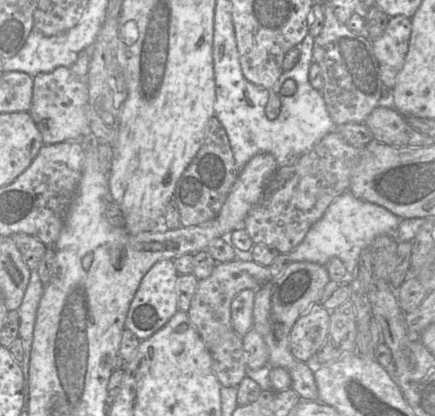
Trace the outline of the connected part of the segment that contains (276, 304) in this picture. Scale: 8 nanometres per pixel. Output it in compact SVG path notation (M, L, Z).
M306 261L291 262L280 275L254 290L253 328L262 336L269 348L268 366L281 367L289 372L292 379L291 388L301 400L318 400L318 389L313 374L315 366L312 363L298 361L292 356L289 337L298 318L312 305L320 303L329 281L325 266Z

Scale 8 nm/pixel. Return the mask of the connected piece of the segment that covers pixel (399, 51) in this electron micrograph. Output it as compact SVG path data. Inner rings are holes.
M396 15L389 19L384 33L372 39L374 54L380 66L381 80L386 89L393 89L396 78L404 66L411 32L411 18Z

